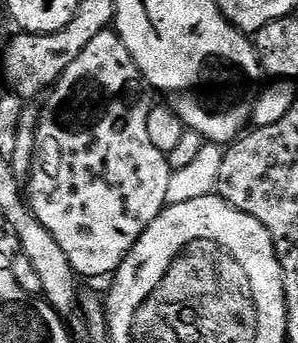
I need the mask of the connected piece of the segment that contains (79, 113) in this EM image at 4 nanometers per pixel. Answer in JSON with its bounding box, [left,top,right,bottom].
[26,28,173,279]

